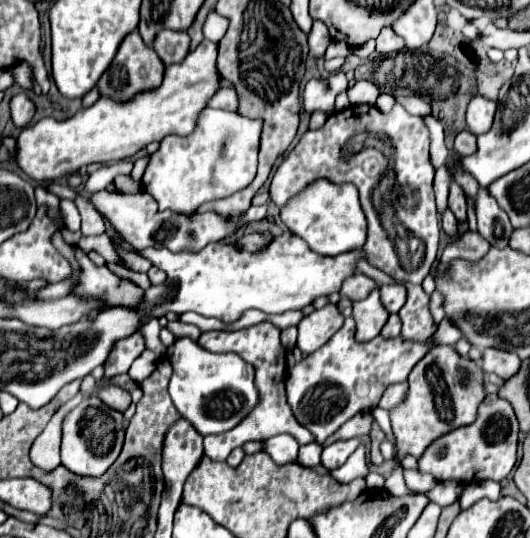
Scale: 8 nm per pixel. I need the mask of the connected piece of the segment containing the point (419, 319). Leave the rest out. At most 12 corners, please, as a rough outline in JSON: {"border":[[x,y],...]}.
{"border":[[406,284],[402,338],[430,340],[438,330],[422,286]]}

